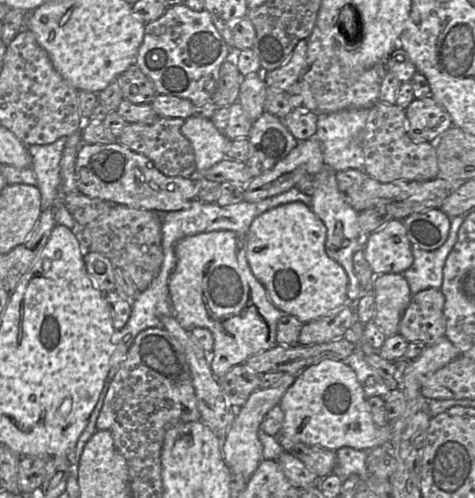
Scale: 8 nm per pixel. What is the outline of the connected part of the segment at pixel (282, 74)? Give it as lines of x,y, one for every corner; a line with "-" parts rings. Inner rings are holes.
307,39
300,40
295,46
289,61
272,71
262,72
262,78
268,87
286,92
300,80
306,63

